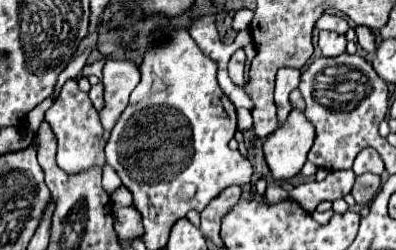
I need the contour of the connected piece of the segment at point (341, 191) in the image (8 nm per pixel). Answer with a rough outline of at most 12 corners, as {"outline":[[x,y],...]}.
{"outline":[[333,171],[323,181],[307,181],[289,197],[307,213],[321,201],[349,195],[355,173]]}

